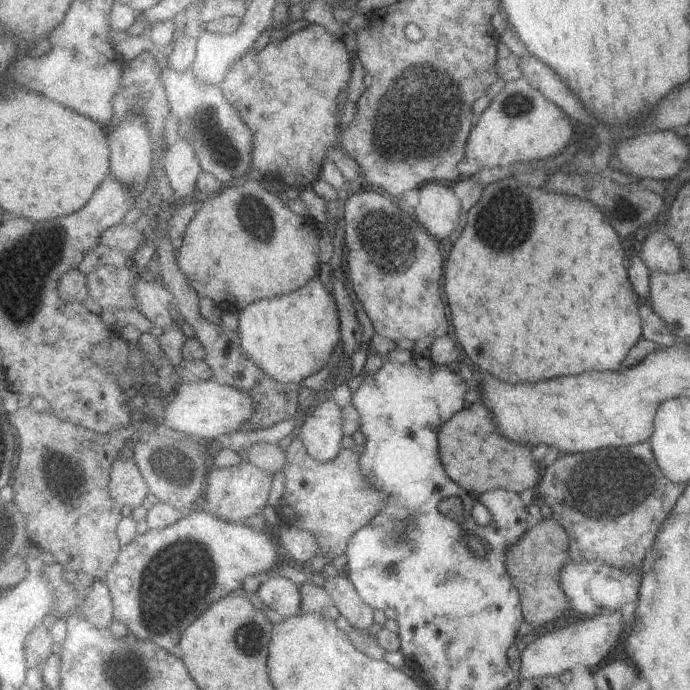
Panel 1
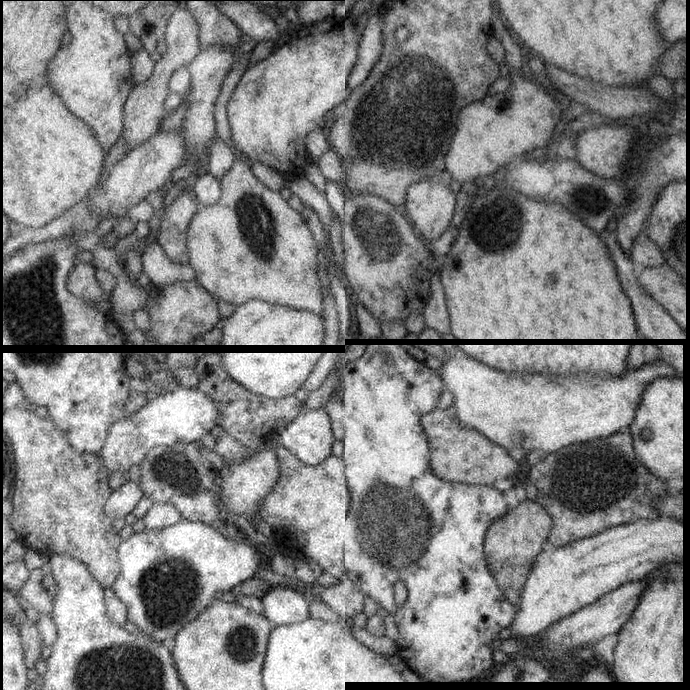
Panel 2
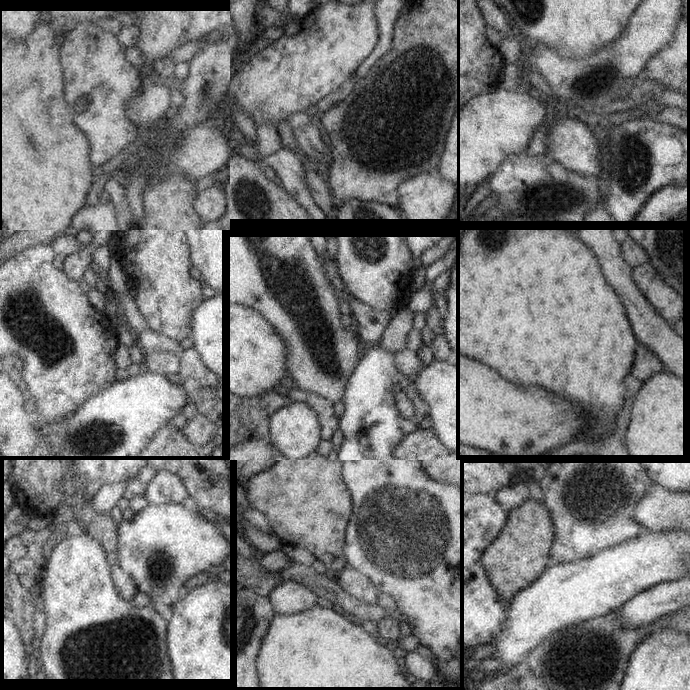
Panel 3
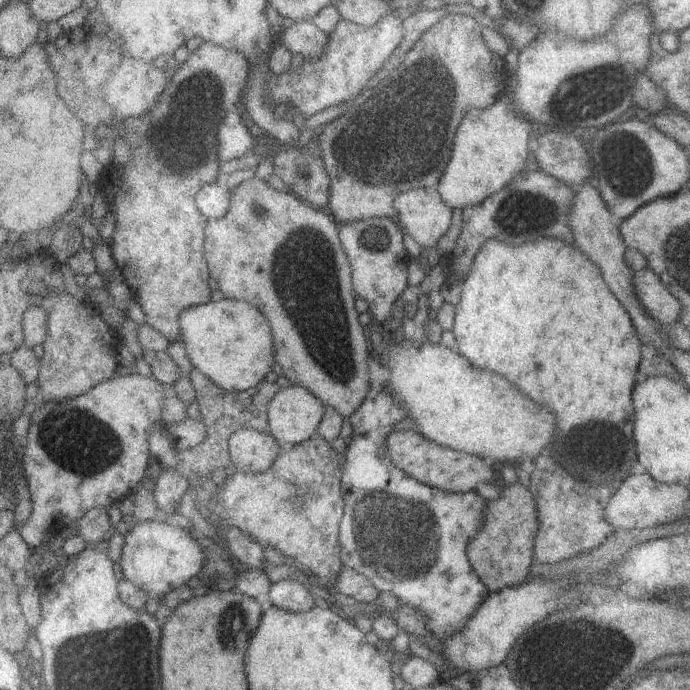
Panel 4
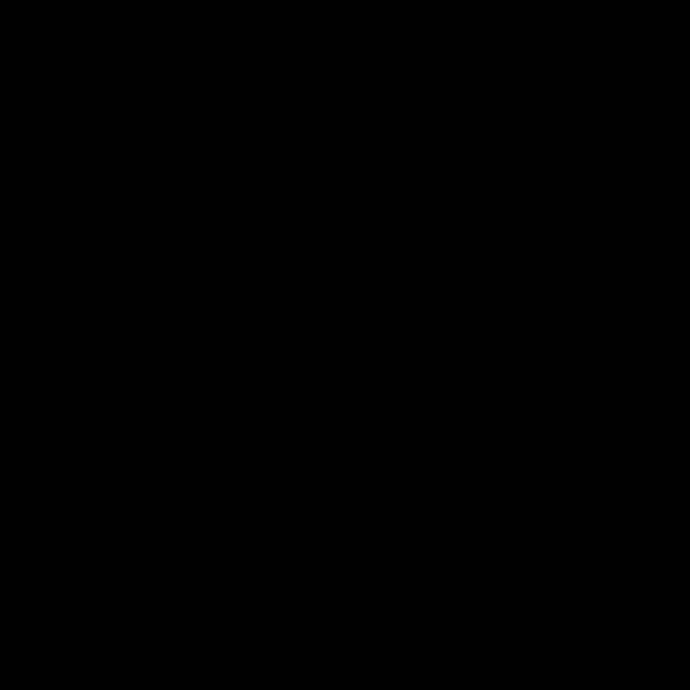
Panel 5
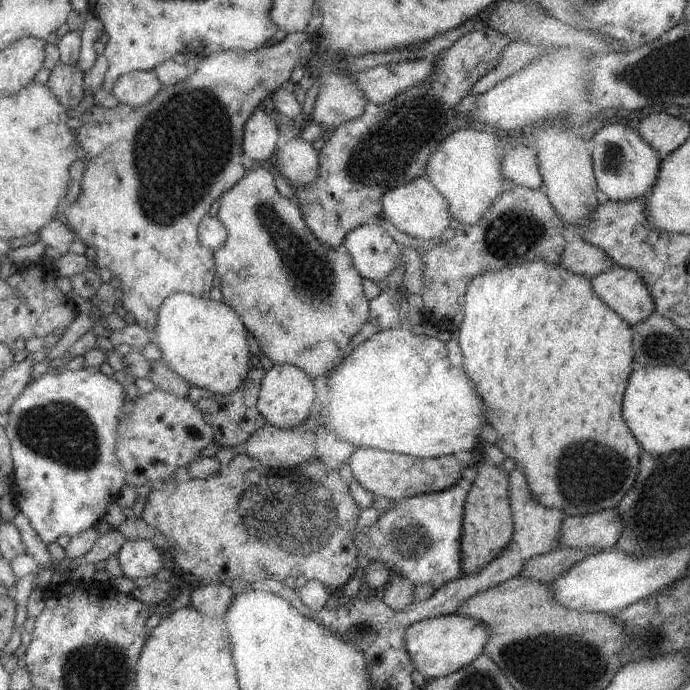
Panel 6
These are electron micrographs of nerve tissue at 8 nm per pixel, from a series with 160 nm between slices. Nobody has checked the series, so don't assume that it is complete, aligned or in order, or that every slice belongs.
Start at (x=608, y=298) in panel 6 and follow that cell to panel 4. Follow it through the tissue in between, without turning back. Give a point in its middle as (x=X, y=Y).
(x=656, y=300)

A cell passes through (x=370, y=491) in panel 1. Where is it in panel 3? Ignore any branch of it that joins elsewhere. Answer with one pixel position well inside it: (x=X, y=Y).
(x=309, y=505)

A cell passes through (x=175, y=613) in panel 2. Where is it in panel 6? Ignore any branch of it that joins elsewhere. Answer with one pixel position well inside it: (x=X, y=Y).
(x=140, y=558)

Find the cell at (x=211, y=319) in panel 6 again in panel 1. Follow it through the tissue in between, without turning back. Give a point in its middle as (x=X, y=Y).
(x=290, y=338)

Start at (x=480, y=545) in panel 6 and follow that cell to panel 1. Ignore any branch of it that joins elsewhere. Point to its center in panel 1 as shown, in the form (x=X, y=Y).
(x=534, y=564)

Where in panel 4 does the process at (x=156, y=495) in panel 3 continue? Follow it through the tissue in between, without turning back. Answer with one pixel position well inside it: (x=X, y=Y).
(x=172, y=485)

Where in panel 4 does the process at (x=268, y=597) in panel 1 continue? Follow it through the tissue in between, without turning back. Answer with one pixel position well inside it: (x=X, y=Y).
(x=290, y=595)

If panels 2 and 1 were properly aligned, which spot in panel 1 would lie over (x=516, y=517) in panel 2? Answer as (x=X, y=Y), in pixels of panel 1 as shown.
(x=524, y=525)

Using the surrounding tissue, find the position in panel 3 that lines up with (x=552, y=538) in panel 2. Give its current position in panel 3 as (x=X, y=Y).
(x=563, y=548)

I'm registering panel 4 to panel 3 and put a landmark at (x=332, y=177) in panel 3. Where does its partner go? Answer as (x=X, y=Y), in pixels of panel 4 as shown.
(x=336, y=189)

